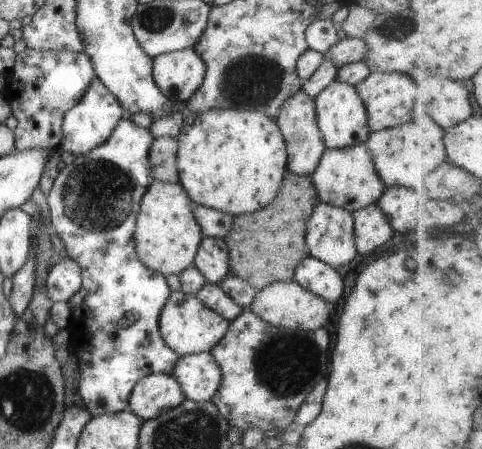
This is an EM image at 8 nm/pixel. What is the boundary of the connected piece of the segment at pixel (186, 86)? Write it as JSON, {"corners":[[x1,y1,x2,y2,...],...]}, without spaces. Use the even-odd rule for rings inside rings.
{"corners":[[194,47,153,58,153,77,168,100,186,102,201,87,206,63]]}

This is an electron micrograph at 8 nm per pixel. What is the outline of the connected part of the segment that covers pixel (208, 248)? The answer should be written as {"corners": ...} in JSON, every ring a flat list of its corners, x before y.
{"corners":[[203,238,198,246,193,265,202,273,208,283,219,283,230,273,228,246,224,239]]}

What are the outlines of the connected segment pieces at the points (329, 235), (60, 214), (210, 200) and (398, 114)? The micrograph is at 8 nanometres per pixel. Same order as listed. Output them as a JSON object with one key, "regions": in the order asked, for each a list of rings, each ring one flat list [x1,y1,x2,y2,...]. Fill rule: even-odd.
{"regions":[[[319,202,307,222,309,254,334,268,348,264,357,251,353,213]],[[120,119,106,142,102,142,102,144,96,146,96,148,92,148,92,150,86,152,84,156,76,156,72,163,66,164,64,168,59,170,52,189,48,192,48,195,46,195,51,226,58,236,60,236,69,256,76,260,81,268,82,282,80,290,77,290,76,294,68,300,71,310,68,330,72,338,70,340,71,349,77,358,77,366,81,371,80,382,78,382,77,387,78,397,82,398,86,408,88,408,88,412,92,414,92,417,102,414,114,414,127,410,129,406,129,396,134,386,136,386,136,383,149,374,160,372,171,374,180,357,179,354,176,354,174,350,167,346,159,331,159,316,168,297,170,297,170,286,168,286,165,276,158,274,158,272,154,272,154,270,150,270,148,266,142,264,142,260,138,258,138,253,136,252,134,244,135,224,139,213,140,201,144,194,146,194,148,187,155,181,155,178,150,174,150,161,148,158,149,148,154,139,149,128,140,128,140,126,134,124,131,119]],[[212,108,202,114,185,113,180,134,176,164,179,183,190,198,233,217,250,214,268,206,278,194,284,175,287,173,286,143,275,120,258,110,238,110,238,108]],[[373,72,366,76,362,82,354,85,354,88,358,90,358,96,362,98,362,102,366,106,368,126,371,132,395,127,413,119,418,93,413,79,406,74,398,74,398,72]]]}

